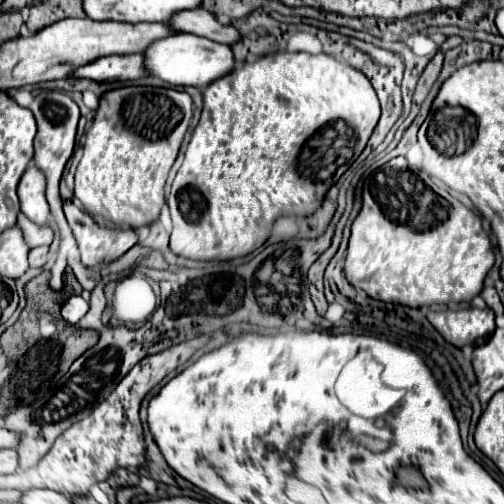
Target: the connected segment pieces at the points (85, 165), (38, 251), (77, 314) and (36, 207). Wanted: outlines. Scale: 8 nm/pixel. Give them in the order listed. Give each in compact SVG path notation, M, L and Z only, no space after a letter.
M120 87L100 97L100 107L86 133L84 155L76 169L76 197L90 215L102 215L116 225L138 229L158 219L164 205L164 183L178 157L188 121L192 117L192 97L186 91L166 87Z
M36 247L30 251L30 267L44 267L48 263L48 247Z
M72 295L72 297L64 303L64 307L62 307L62 317L64 317L68 323L76 325L76 323L88 313L88 309L90 309L90 303L88 303L86 299L82 299L80 295Z
M30 163L18 183L18 197L20 197L20 211L36 225L46 225L46 219L50 215L44 189L46 189L44 173L34 163Z

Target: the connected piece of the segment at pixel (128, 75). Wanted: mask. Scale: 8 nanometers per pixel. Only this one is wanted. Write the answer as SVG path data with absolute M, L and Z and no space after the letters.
M108 55L92 63L80 65L70 73L70 79L92 79L98 83L134 81L144 75L144 57L136 55Z

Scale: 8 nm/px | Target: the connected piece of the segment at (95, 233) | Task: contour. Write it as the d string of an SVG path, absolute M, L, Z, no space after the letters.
M70 199L64 201L64 213L78 241L82 263L88 267L98 263L108 265L110 261L118 259L138 243L138 235L132 229L112 231L100 227L90 215L78 209Z

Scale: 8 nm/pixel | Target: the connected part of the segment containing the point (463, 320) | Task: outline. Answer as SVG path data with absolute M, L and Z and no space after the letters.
M490 307L428 313L428 321L454 347L480 347L488 343L494 333L494 311Z

